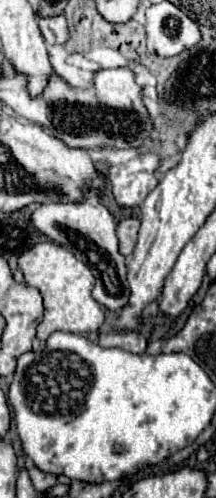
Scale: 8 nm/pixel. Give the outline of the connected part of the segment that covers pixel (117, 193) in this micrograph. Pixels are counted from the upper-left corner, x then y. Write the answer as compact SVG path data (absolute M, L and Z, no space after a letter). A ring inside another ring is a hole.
M144 153L124 165L110 167L108 179L112 183L112 193L118 205L138 207L146 199L146 195L158 185L158 179L154 177L158 165L160 161L156 153Z

